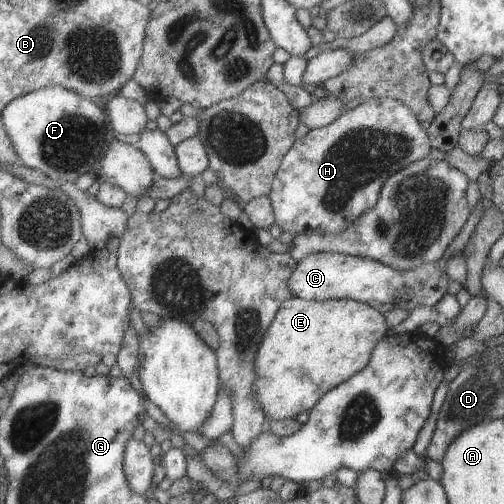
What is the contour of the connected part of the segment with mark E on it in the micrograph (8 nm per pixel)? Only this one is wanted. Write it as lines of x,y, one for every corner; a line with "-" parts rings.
292,297
279,304
279,310
267,328
255,354
255,400
268,420
295,418
305,410
311,410
315,402
329,390
345,382
367,366
373,346
385,336
388,331
383,314
367,304
352,299
327,299
317,302
307,302
301,298

